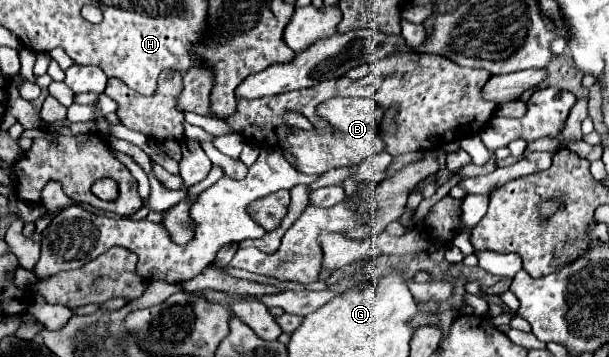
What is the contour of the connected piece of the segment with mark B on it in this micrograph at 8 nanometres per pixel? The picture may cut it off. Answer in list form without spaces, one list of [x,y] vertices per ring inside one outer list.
[[[333,97],[317,105],[317,115],[331,123],[335,133],[313,133],[303,129],[293,129],[289,139],[285,141],[287,151],[297,157],[297,169],[307,175],[321,175],[333,167],[343,165],[359,165],[363,159],[371,157],[373,153],[383,151],[383,141],[379,139],[379,125],[383,117],[383,109],[375,105],[373,99],[345,99]]]

